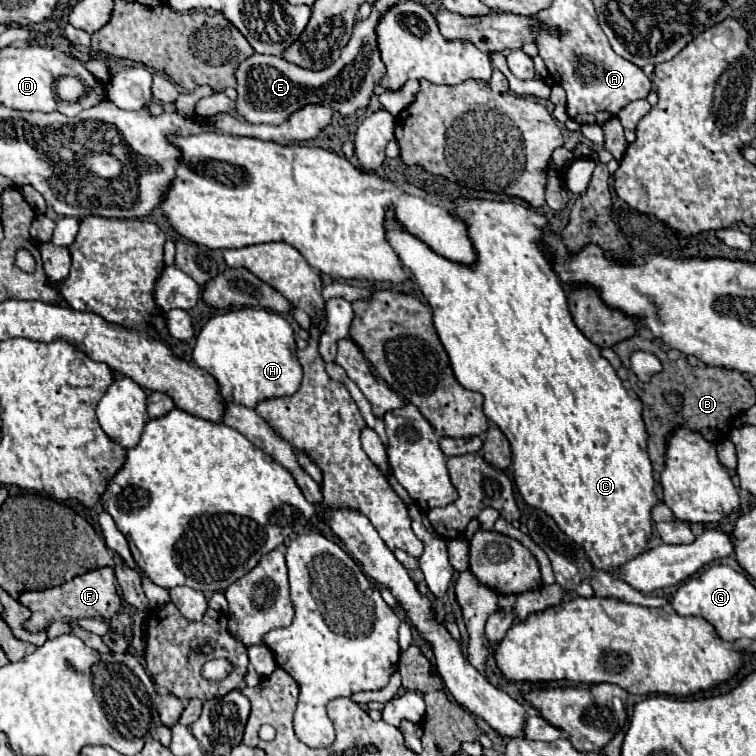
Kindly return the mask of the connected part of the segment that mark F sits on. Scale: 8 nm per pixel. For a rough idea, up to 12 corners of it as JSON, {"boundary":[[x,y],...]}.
{"boundary":[[113,568],[23,592],[31,632],[61,618],[111,619],[121,607]]}

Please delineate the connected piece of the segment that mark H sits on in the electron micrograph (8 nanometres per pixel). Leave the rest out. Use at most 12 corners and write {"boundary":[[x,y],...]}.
{"boundary":[[217,314],[193,348],[227,402],[255,408],[299,390],[281,314]]}

